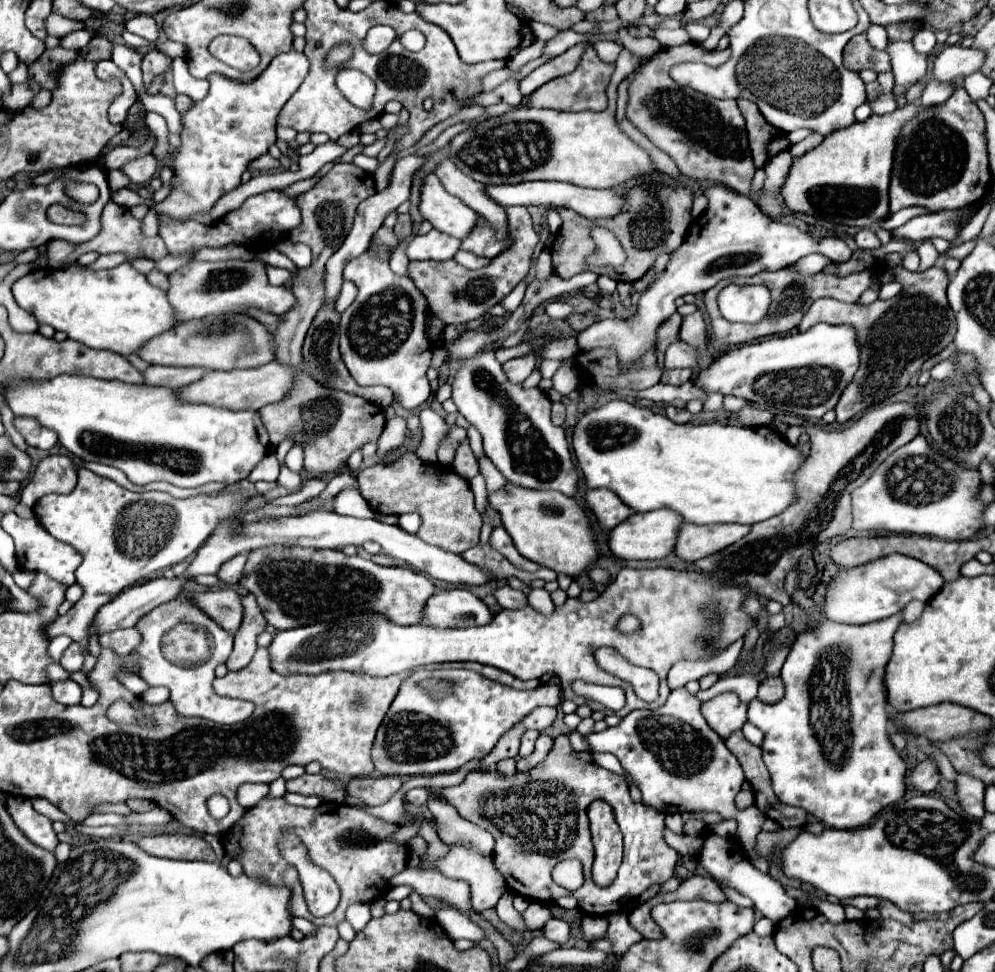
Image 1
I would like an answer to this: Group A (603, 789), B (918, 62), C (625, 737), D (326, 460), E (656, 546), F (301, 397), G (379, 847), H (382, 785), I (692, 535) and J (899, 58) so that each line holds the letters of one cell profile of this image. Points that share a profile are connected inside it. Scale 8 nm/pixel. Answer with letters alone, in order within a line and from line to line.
A
B J
C
D F
E
G
H
I

